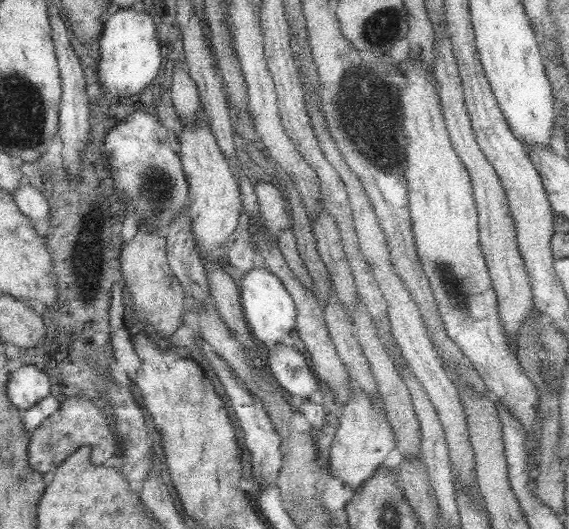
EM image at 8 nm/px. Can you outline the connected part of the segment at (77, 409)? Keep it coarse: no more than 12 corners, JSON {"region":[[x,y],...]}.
{"region":[[66,399],[29,433],[26,459],[41,475],[90,448],[117,452],[104,413]]}

